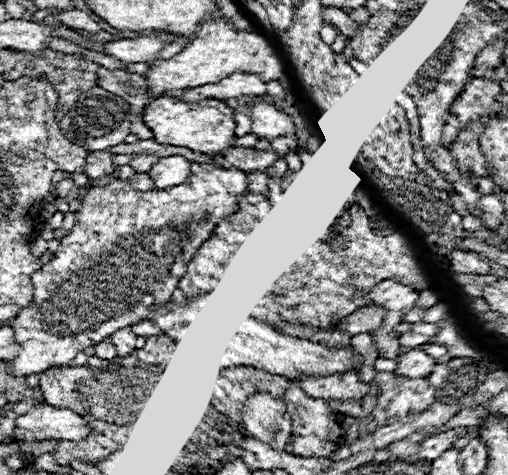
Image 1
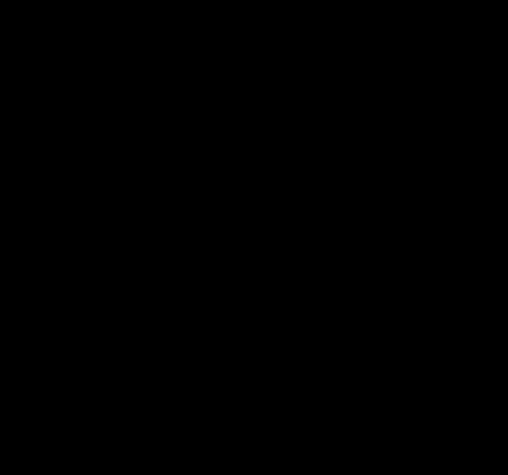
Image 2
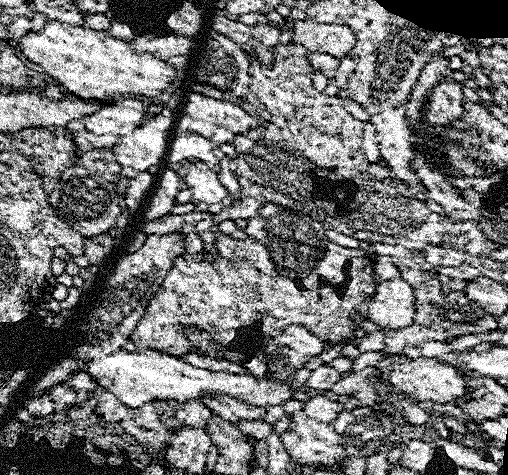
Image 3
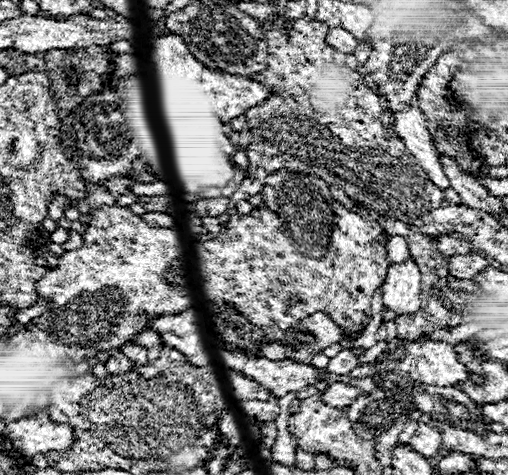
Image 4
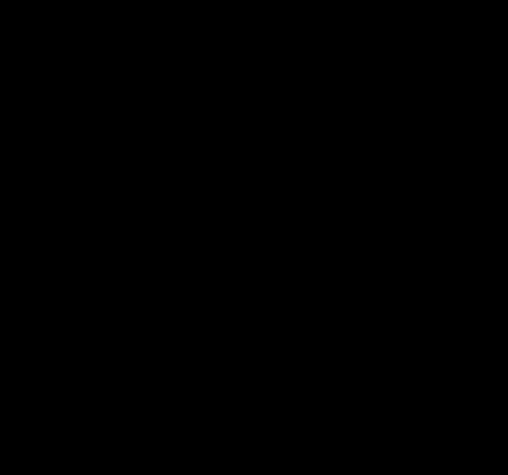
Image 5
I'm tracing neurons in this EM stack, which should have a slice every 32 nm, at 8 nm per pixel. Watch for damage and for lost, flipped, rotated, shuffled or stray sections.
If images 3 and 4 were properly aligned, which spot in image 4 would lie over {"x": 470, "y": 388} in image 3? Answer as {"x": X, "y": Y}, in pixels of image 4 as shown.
{"x": 473, "y": 374}

